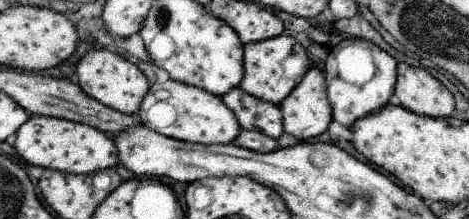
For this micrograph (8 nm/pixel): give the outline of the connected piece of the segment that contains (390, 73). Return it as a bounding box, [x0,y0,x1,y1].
[324,39,397,129]

